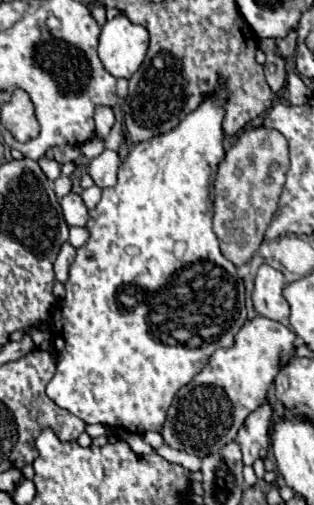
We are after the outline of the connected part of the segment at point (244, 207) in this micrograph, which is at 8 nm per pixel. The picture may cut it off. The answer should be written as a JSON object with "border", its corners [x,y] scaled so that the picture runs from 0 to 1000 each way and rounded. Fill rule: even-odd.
{"border":[[[834,248],[764,259],[713,303],[682,358],[675,446],[701,473],[707,505],[745,525],[783,521],[841,477],[841,461],[885,414],[917,331],[917,279],[892,259],[866,259]]]}

